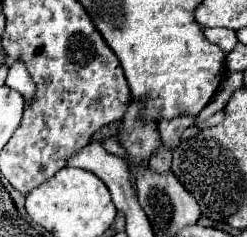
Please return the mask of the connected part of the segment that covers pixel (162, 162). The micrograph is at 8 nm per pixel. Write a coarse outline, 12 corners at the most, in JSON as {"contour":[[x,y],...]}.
{"contour":[[164,144],[150,158],[150,168],[166,172],[172,150]]}

